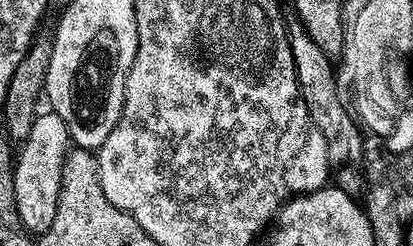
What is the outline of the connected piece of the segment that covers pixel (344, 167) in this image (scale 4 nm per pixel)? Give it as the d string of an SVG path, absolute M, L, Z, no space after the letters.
M289 17L286 25L290 56L294 56L294 72L300 95L314 128L318 128L318 132L322 132L322 140L326 140L326 160L331 181L342 192L353 196L359 195L360 188L364 188L366 184L364 167L361 166L364 138L353 113L347 111L339 100L340 90L336 87L337 67L330 55L322 52L322 48L318 48L314 40L310 40L310 32L306 32L299 18Z

